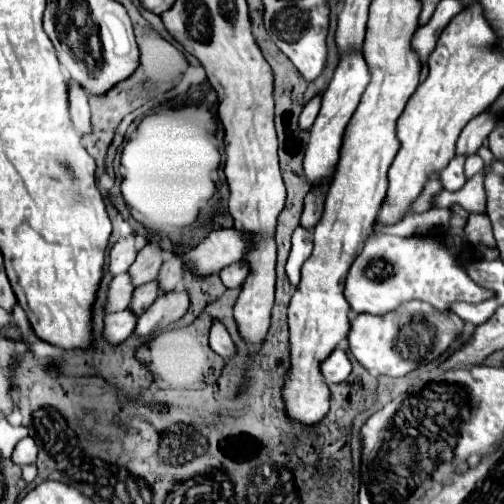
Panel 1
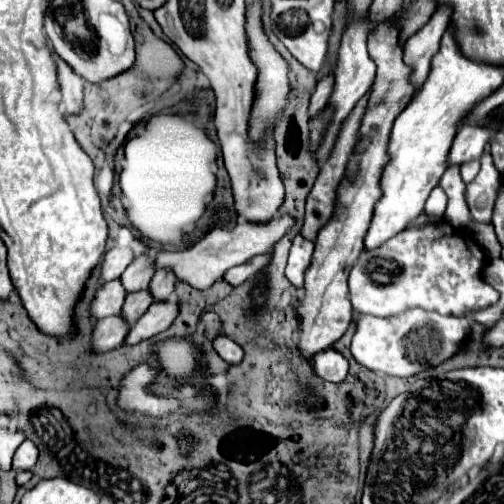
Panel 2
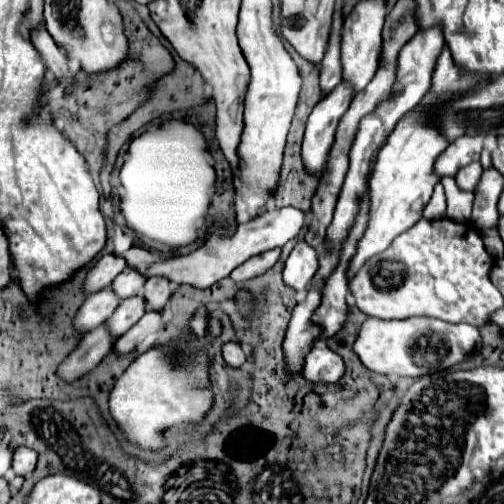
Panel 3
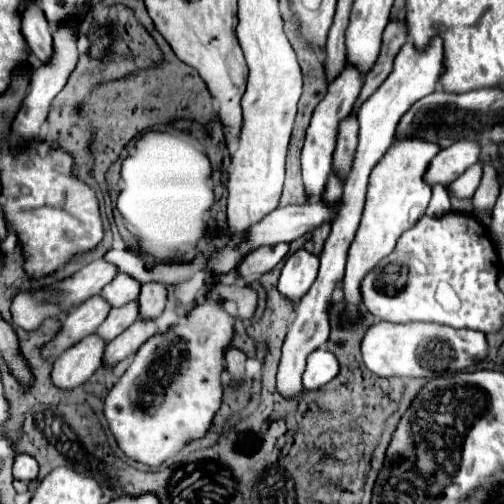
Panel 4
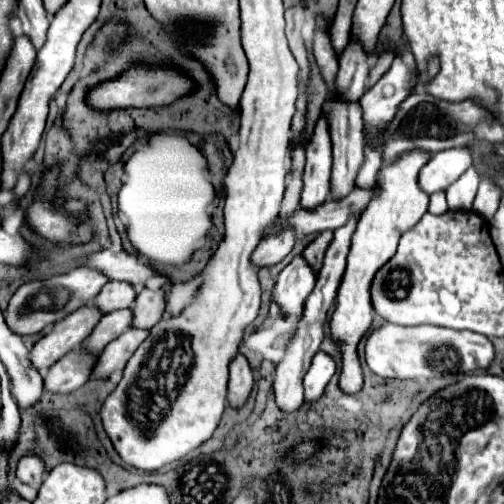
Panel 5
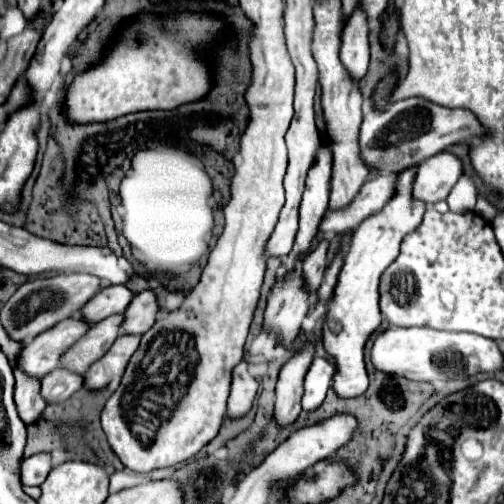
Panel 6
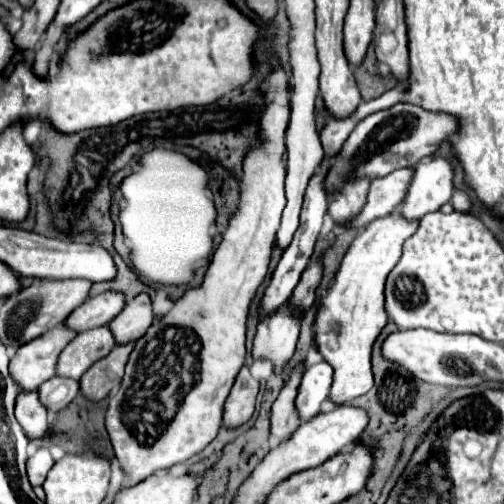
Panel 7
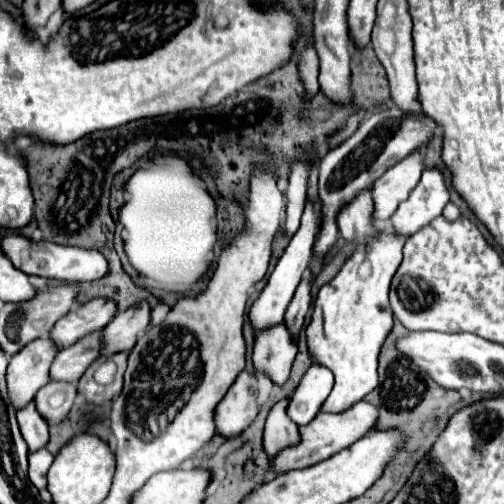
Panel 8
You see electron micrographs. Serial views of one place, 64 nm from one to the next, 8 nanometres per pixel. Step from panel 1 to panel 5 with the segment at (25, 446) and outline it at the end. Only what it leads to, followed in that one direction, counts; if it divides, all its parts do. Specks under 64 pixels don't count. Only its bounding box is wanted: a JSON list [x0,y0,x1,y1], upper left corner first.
[16,456,44,488]

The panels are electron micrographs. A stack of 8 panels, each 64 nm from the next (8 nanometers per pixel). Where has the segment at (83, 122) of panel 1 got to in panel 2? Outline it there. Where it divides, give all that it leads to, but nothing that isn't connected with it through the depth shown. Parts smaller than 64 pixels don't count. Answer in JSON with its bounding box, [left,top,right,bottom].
[52,60,84,114]

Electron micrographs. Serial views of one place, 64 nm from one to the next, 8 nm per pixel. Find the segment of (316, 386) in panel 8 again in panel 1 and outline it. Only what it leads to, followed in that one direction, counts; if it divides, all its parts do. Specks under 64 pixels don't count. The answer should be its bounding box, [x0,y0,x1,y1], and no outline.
[322,348,352,382]

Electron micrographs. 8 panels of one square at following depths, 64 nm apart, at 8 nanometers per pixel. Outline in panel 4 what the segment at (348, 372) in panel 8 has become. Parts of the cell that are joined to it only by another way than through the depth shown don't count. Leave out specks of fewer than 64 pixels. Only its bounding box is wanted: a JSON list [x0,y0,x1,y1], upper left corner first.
[342,138,442,320]

